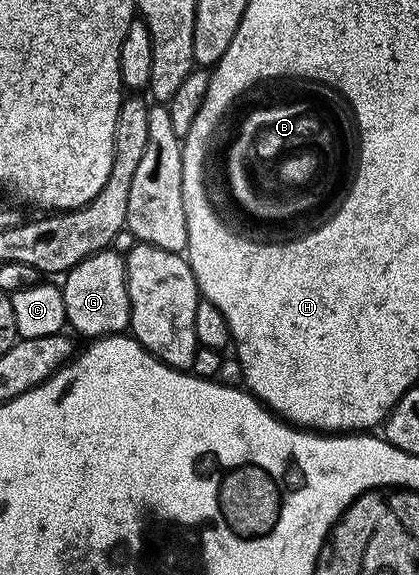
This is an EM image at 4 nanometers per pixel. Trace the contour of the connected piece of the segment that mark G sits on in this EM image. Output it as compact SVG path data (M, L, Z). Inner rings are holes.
M110 248L79 260L60 283L65 305L65 321L70 331L86 334L86 339L105 338L129 330L129 289L125 279L125 259Z

